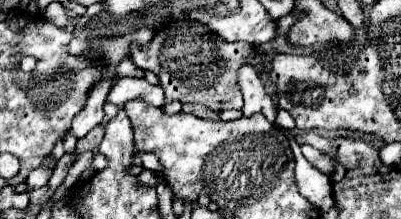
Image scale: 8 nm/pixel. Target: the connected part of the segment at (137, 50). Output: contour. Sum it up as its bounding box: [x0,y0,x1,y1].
[131,22,263,112]

